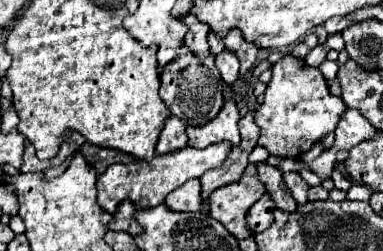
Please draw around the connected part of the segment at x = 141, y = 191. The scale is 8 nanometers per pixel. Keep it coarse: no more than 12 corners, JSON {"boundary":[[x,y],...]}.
{"boundary":[[232,144],[180,148],[152,162],[112,164],[98,204],[158,206],[230,156]]}

